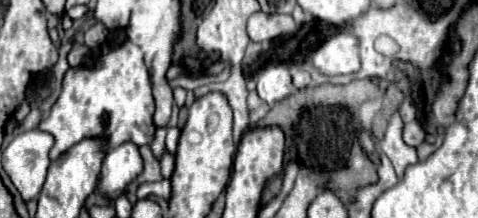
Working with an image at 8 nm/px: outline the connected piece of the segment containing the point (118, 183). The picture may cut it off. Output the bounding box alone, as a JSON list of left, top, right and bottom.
[98,143,142,199]

